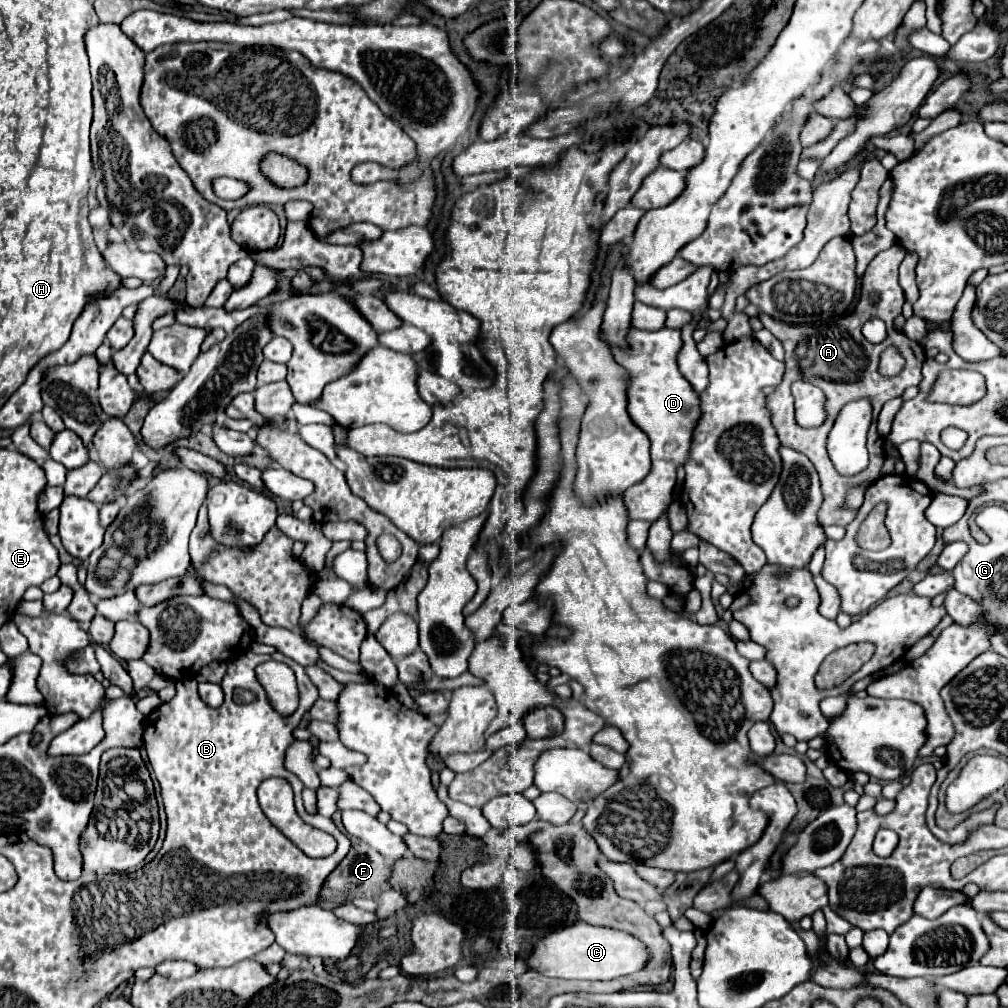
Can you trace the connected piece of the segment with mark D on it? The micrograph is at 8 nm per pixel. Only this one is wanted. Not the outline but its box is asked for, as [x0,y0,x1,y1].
[612,328,702,522]

